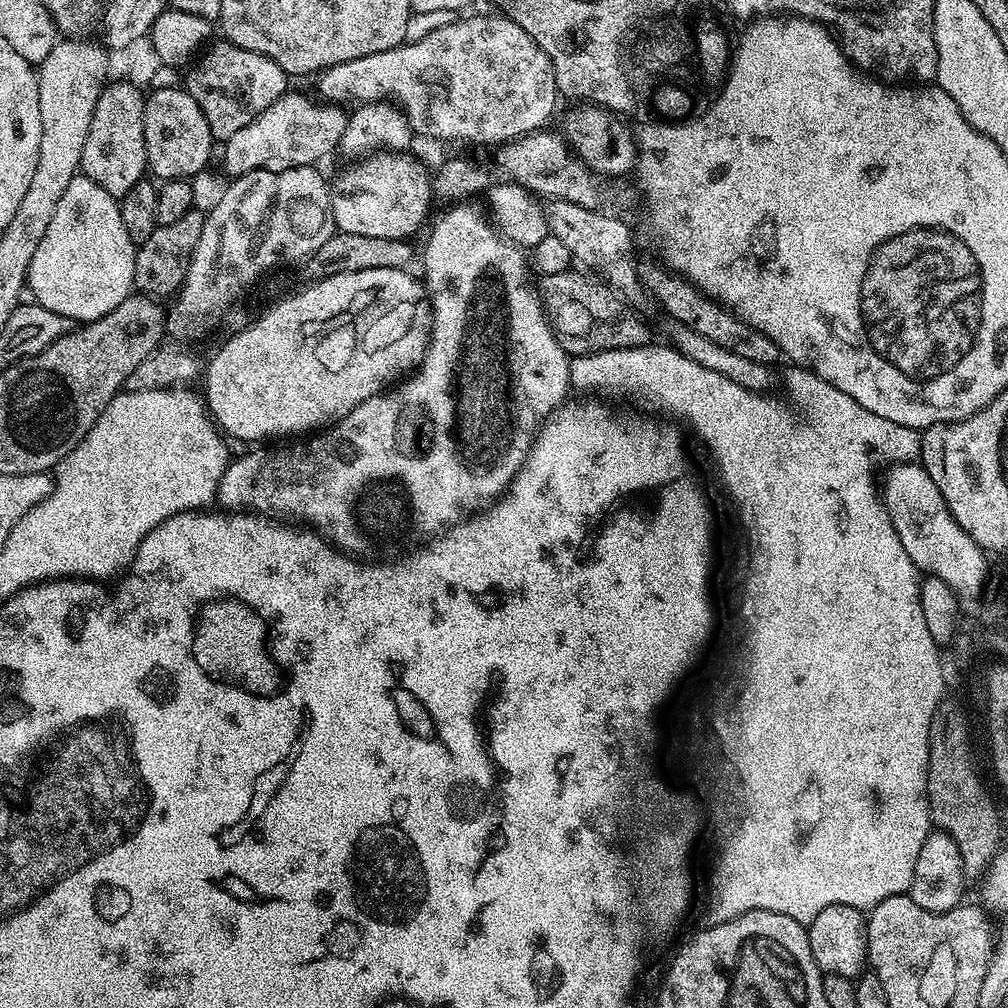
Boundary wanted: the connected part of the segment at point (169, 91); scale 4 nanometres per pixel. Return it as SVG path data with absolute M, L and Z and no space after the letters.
M183 87L156 88L147 93L144 101L144 137L147 171L160 182L188 180L198 175L207 166L214 147L210 126L206 126L206 114L198 110L198 102L194 102Z

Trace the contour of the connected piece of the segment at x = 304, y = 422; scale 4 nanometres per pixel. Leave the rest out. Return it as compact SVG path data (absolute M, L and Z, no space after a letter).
M403 268L357 270L354 273L335 274L334 277L328 277L324 281L309 283L305 292L296 292L293 296L286 297L281 304L274 305L265 316L258 317L249 328L244 328L237 336L230 337L213 354L212 361L208 364L206 407L212 419L233 441L236 439L268 442L271 441L268 440L271 436L296 438L301 434L315 433L325 426L335 424L338 420L344 420L346 414L350 414L350 410L362 406L362 402L381 395L397 382L403 381L409 374L415 373L424 361L428 341L432 339L432 305L426 299L425 285L421 281L419 284L409 272Z

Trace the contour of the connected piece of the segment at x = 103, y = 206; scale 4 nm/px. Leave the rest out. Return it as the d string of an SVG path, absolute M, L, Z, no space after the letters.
M77 174L62 193L62 199L54 209L54 218L46 229L42 242L38 242L38 250L34 250L30 258L27 291L32 291L31 299L35 303L46 306L46 310L54 310L54 314L63 316L65 321L97 320L110 314L114 306L133 295L136 249L137 245L133 244L130 234L126 234L117 197L106 194L106 190L102 190L102 186L98 186L98 182L94 182L89 176Z

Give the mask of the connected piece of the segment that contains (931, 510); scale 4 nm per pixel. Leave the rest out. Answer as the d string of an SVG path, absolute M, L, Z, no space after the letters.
M901 462L887 469L888 477L882 480L882 499L890 514L894 530L902 541L902 550L910 554L910 562L924 574L942 578L946 586L956 585L966 593L975 593L981 580L981 573L988 571L983 565L980 553L956 528L958 522L942 498L942 490L934 486L934 478L919 462Z

